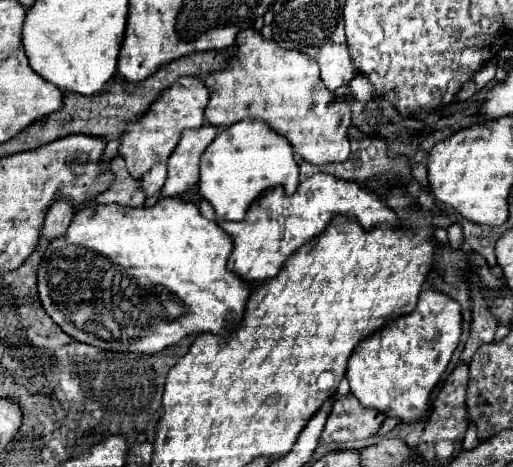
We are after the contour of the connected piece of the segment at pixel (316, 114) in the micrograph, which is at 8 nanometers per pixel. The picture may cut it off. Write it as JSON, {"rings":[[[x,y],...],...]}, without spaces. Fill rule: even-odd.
{"rings":[[[253,27],[239,33],[233,49],[233,61],[223,71],[213,71],[205,79],[209,89],[209,103],[205,107],[207,123],[225,129],[243,117],[257,117],[287,137],[293,151],[313,165],[347,161],[351,107],[347,101],[337,101],[321,83],[319,67],[311,57],[279,47]]]}

